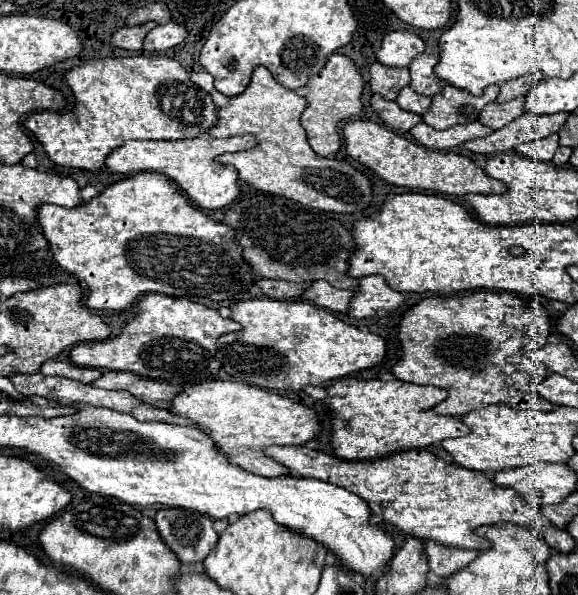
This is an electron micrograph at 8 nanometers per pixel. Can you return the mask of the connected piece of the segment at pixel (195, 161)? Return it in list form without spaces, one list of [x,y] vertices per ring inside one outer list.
[[[202,135],[194,139],[182,139],[182,141],[128,141],[120,145],[116,151],[112,151],[106,157],[104,165],[106,169],[120,173],[120,175],[130,175],[130,173],[140,173],[140,171],[164,173],[192,199],[192,203],[198,209],[216,211],[216,209],[230,205],[238,197],[240,189],[238,189],[236,169],[214,163],[214,157],[226,151],[244,151],[254,145],[256,145],[256,139],[252,135],[226,137],[226,139]]]

